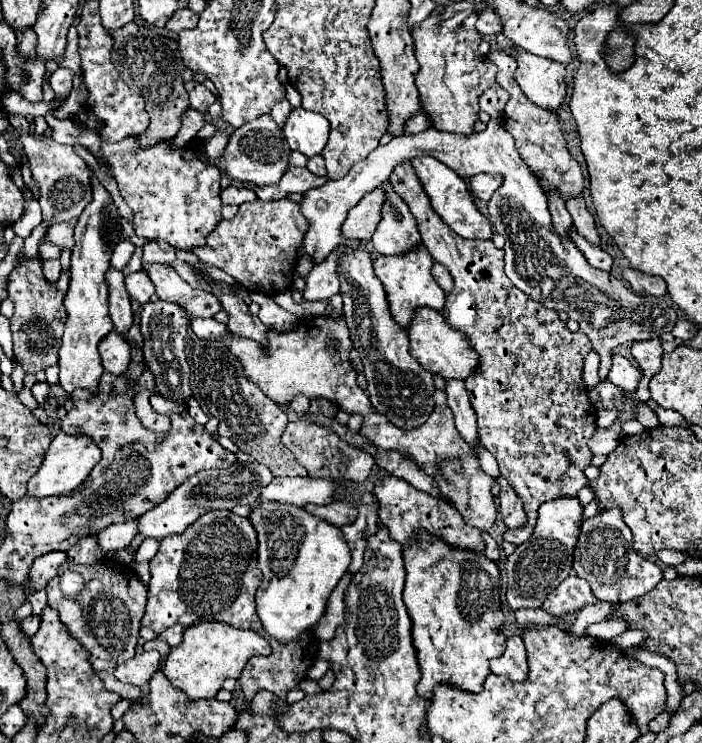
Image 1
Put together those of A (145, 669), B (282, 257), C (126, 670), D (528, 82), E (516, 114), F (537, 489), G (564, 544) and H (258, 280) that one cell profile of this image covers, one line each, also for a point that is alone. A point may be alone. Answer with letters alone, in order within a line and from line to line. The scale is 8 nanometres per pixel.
A C
B H
D
E
F
G

